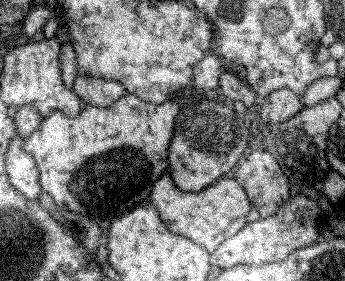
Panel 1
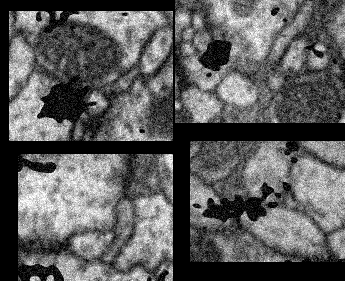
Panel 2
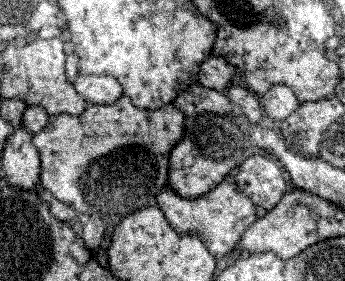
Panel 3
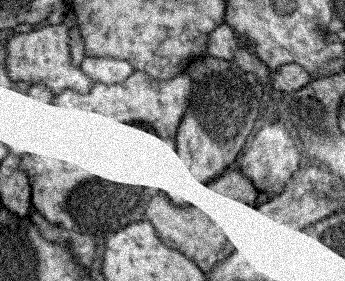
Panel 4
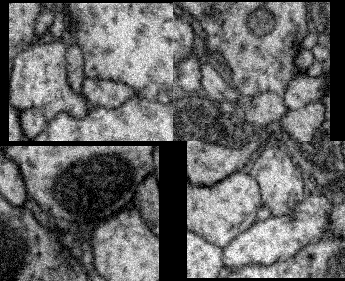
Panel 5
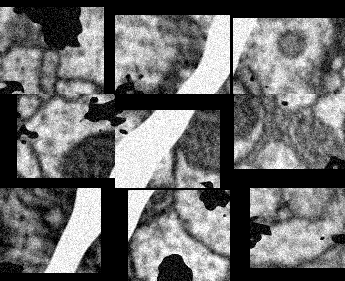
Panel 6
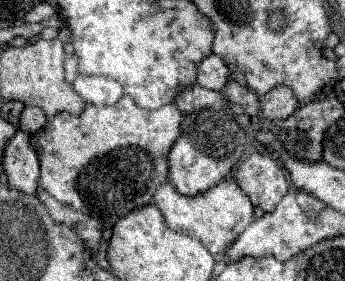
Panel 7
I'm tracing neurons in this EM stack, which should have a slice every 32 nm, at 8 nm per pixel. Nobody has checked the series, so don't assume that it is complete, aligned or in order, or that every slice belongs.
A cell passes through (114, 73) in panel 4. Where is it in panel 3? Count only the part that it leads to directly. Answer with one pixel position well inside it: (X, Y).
(102, 89)

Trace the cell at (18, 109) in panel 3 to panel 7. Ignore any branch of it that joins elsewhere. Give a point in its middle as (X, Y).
(12, 110)

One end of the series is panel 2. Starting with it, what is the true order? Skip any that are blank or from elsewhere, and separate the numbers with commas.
2, 6, 5, 1, 4, 7, 3

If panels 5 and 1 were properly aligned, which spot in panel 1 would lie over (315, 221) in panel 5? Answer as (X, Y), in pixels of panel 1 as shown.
(301, 225)

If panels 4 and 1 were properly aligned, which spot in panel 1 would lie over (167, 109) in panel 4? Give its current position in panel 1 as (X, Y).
(157, 134)

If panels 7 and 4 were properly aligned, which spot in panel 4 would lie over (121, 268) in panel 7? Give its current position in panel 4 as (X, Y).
(116, 280)

